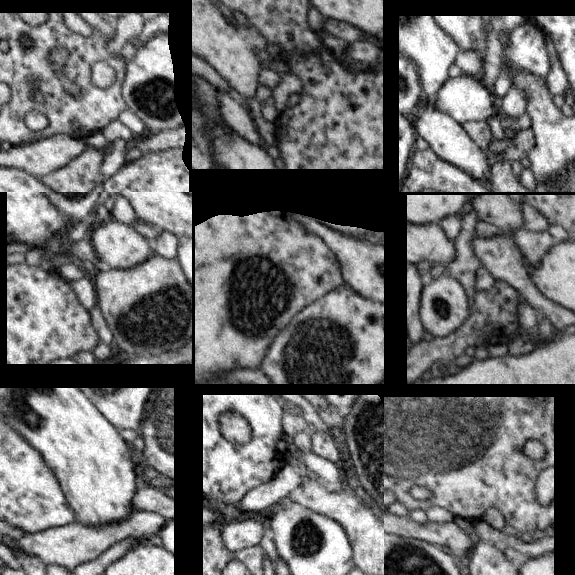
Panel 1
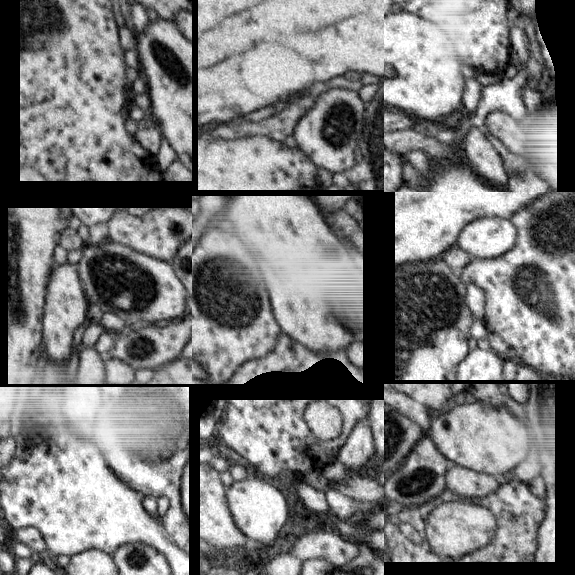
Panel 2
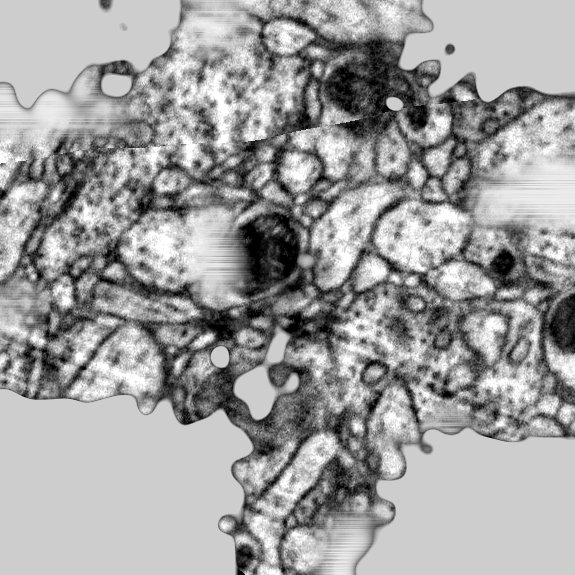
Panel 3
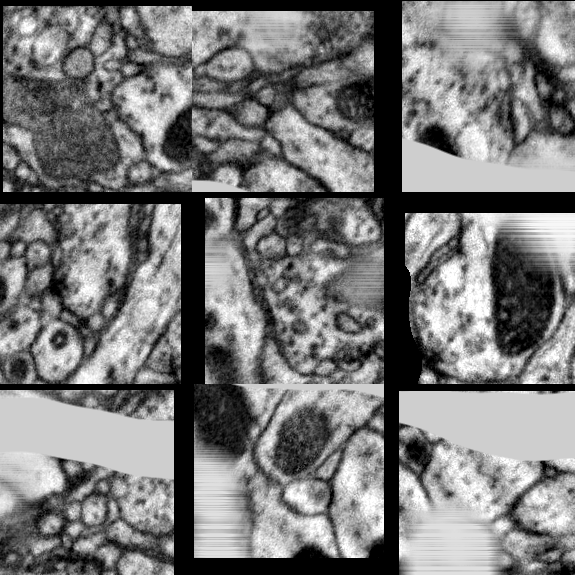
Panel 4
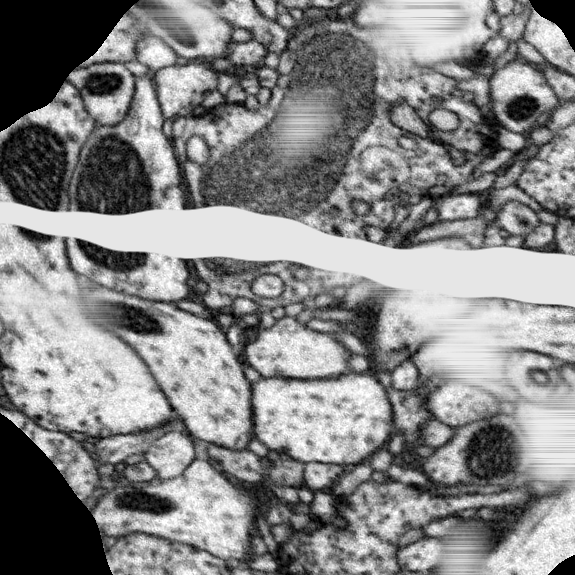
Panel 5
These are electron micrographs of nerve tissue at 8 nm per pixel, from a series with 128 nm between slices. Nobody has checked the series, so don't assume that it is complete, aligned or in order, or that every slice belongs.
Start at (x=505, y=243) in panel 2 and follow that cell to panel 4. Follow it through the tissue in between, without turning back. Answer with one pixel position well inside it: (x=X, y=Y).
(x=231, y=65)

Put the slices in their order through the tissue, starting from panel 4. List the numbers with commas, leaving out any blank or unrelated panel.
4, 5, 1, 3, 2

